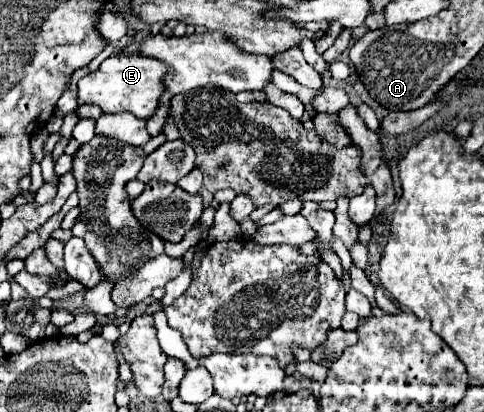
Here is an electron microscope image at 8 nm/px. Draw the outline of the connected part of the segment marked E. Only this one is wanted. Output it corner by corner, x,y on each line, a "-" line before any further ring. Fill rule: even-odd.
115,55
105,59
97,71
79,79
79,103
95,103
105,113
129,111
139,119
149,119
159,107
159,99
165,91
161,79
165,77
165,63
145,55

